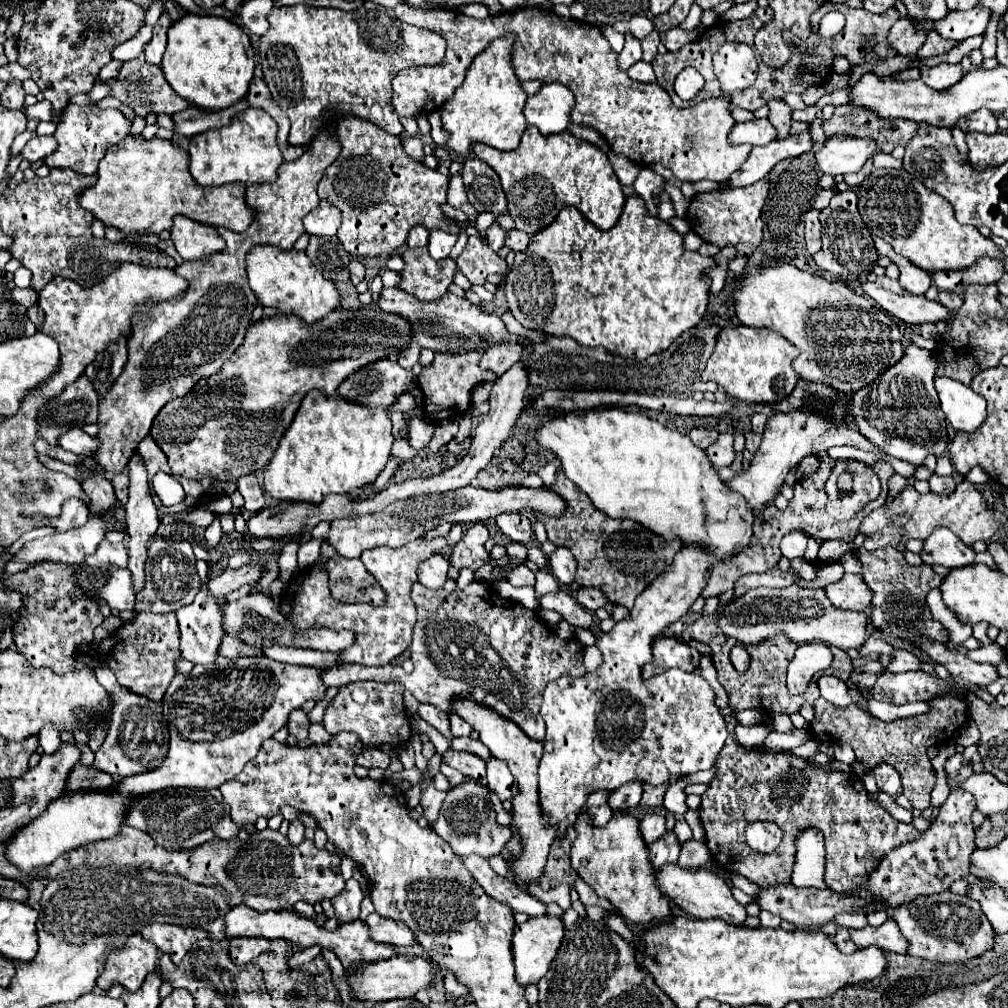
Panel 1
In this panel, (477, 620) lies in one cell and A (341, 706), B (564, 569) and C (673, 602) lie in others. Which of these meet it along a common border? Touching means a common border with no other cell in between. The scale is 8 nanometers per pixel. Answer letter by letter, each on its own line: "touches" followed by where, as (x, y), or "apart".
A: touches (377, 681)
B: apart
C: touches (553, 680)

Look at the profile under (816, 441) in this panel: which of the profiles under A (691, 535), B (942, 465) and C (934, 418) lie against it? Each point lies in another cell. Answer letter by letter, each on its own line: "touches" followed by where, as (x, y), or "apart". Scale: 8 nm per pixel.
A: touches (741, 497)
B: apart
C: touches (871, 441)

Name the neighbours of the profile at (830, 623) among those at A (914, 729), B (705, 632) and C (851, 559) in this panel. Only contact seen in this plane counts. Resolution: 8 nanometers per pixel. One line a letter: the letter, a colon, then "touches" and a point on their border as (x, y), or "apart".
A: apart
B: touches (723, 632)
C: apart

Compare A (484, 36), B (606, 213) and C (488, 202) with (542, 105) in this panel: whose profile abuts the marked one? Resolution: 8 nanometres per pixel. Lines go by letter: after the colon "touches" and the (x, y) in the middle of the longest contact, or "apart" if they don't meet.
A: touches (570, 92)
B: touches (543, 134)
C: apart

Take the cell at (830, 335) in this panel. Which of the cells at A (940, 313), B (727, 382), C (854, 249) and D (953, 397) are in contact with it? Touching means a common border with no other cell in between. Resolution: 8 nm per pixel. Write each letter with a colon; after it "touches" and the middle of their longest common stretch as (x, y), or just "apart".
A: touches (890, 314)
B: touches (784, 338)
C: touches (839, 279)
D: apart

